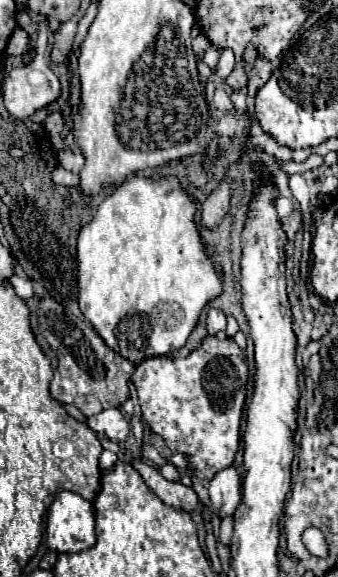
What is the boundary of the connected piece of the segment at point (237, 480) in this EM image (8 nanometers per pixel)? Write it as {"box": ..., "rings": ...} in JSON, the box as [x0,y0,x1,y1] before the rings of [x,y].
{"box":[209,466,241,520],"rings":[[[233,466],[221,470],[209,482],[209,496],[213,510],[219,514],[221,520],[233,516],[233,512],[241,502],[241,476]]]}

